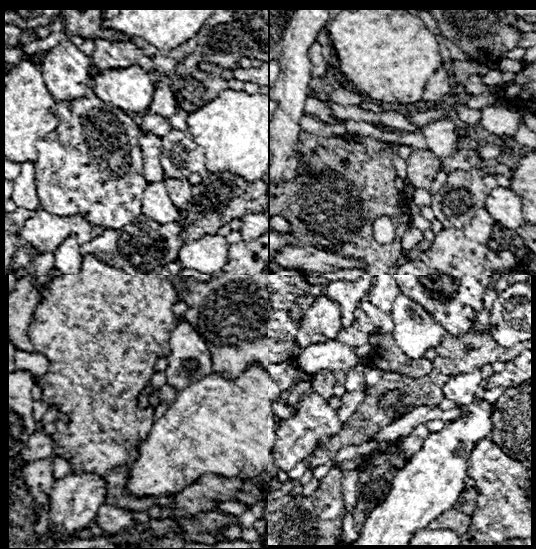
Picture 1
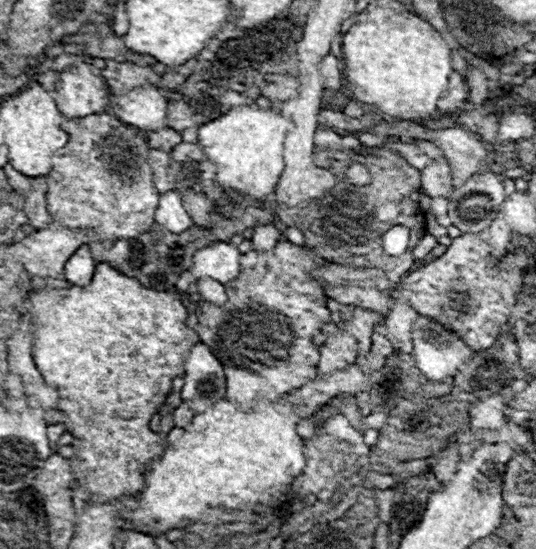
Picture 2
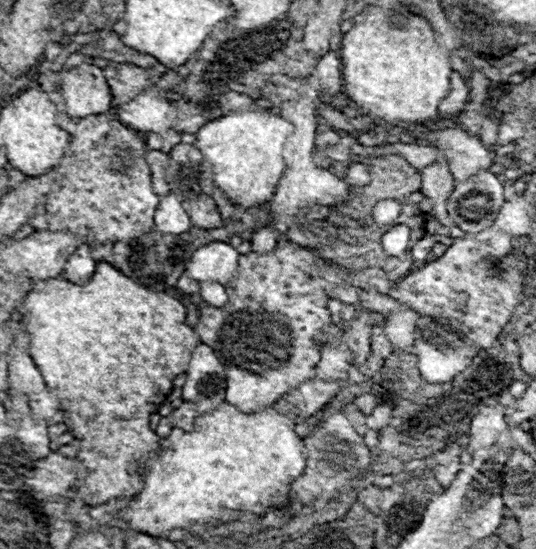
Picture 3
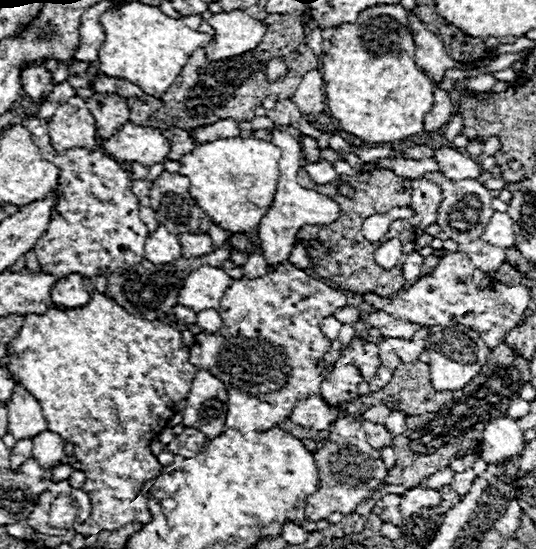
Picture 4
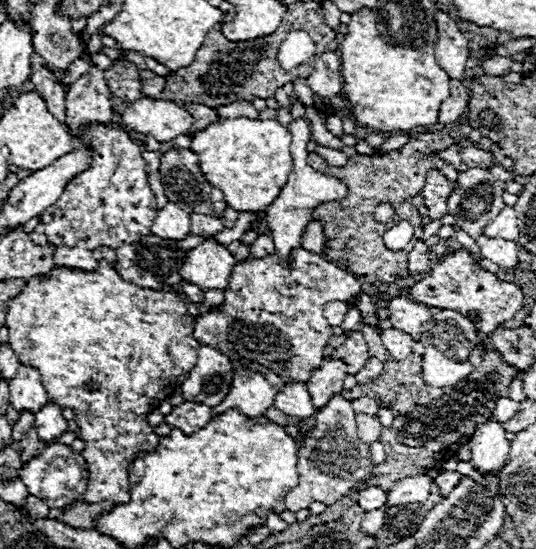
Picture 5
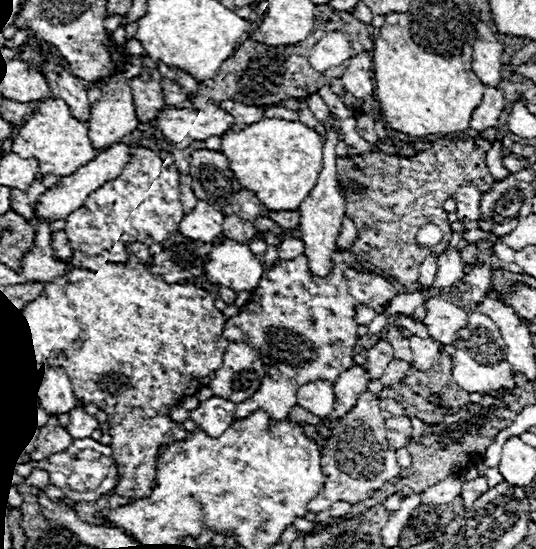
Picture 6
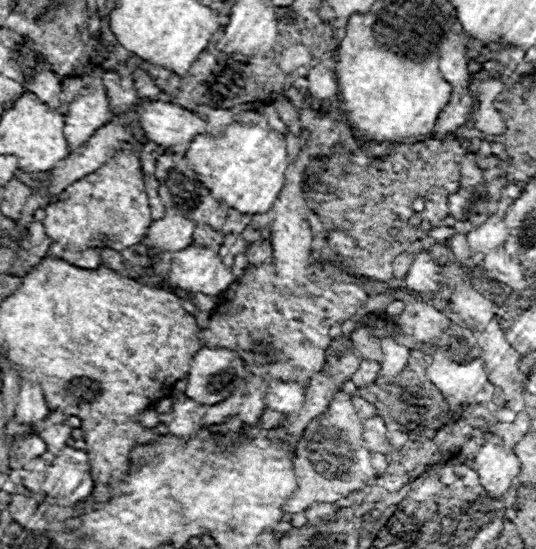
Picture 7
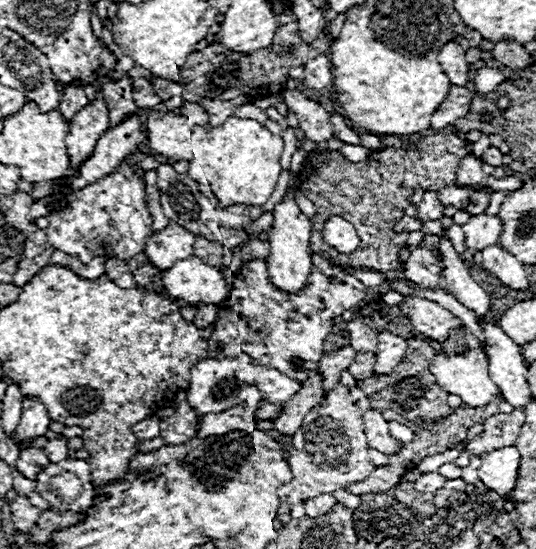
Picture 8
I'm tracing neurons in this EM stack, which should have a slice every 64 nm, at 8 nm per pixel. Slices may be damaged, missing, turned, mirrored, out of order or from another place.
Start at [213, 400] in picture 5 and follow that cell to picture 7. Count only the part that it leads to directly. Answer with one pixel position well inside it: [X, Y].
[216, 373]

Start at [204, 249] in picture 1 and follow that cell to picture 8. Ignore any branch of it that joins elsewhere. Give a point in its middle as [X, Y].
[194, 281]

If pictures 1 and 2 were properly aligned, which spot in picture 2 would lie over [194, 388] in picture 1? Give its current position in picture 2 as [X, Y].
[208, 410]

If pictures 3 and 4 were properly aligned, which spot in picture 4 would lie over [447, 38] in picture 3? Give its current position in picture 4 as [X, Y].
[428, 51]

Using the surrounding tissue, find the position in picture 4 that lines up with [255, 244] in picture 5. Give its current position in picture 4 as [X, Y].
[247, 267]

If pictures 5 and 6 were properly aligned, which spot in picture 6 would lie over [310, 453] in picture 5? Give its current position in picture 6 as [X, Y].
[336, 452]

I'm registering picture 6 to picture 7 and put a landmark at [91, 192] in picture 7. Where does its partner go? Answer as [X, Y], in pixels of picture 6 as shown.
[114, 199]

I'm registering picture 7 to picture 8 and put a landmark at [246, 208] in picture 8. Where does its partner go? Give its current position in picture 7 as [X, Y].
[248, 217]

